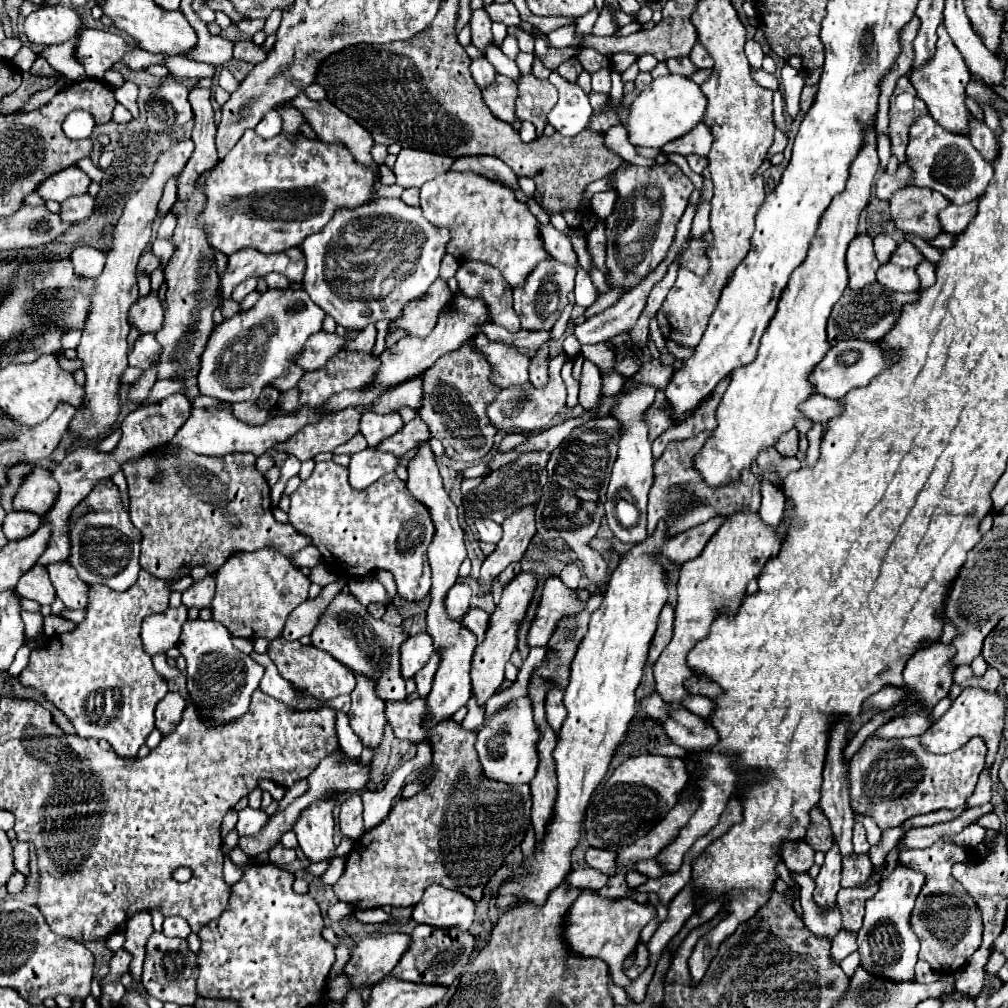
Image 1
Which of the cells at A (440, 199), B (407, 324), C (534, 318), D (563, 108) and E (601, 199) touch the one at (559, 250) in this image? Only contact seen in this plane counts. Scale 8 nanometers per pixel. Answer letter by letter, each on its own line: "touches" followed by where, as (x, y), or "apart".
A: touches (544, 242)
B: apart
C: touches (564, 263)
D: apart
E: apart

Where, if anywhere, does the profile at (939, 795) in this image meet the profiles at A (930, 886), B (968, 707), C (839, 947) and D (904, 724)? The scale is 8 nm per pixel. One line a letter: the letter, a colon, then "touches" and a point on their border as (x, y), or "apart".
A: apart
B: touches (957, 749)
C: apart
D: touches (894, 738)

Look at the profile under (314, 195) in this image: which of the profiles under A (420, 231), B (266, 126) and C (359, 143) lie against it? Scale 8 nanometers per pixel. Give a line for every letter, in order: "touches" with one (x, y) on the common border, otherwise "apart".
A: touches (333, 214)
B: touches (263, 136)
C: touches (349, 153)

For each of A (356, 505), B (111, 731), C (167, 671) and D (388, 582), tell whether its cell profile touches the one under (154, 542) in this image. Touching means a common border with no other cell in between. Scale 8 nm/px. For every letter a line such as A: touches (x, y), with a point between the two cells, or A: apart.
A: touches (301, 532)
B: touches (164, 578)
C: apart
D: apart

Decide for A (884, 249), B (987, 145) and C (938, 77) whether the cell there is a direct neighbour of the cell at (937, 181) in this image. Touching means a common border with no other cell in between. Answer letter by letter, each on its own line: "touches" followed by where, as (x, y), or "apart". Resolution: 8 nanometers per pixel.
A: apart
B: touches (978, 152)
C: touches (945, 128)

